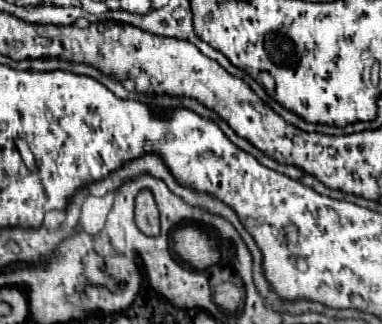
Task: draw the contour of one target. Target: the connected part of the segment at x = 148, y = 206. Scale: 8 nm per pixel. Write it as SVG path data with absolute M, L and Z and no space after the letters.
M142 190L136 198L136 226L142 230L142 234L150 238L156 238L160 234L158 208L148 190Z

